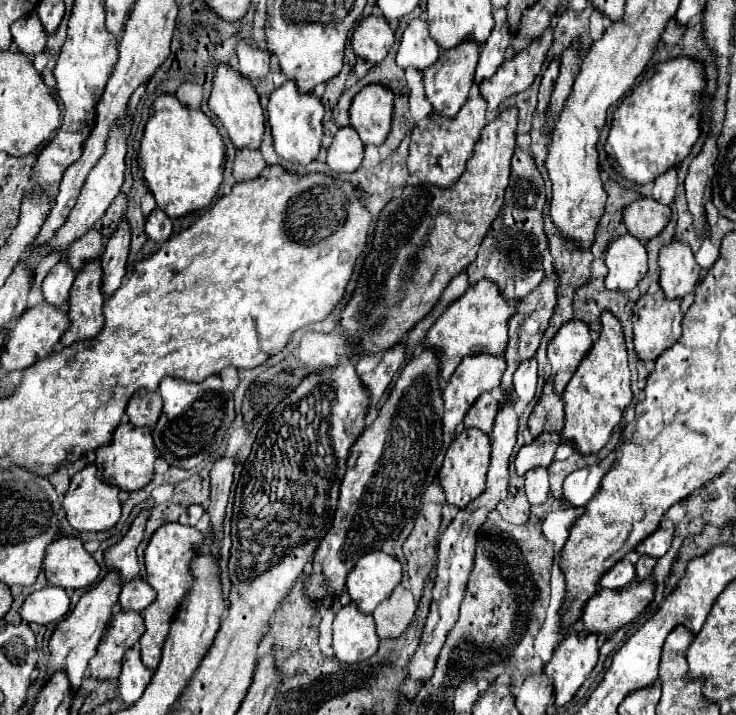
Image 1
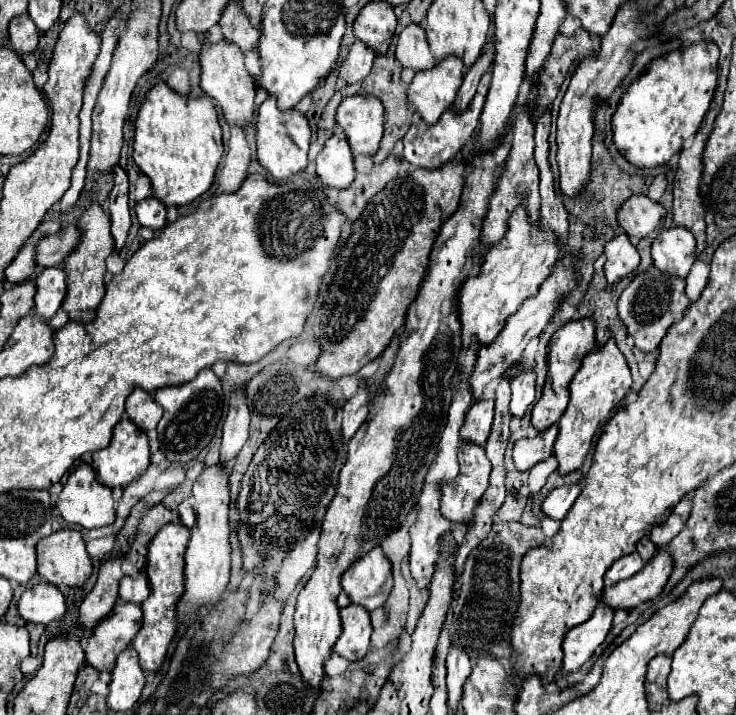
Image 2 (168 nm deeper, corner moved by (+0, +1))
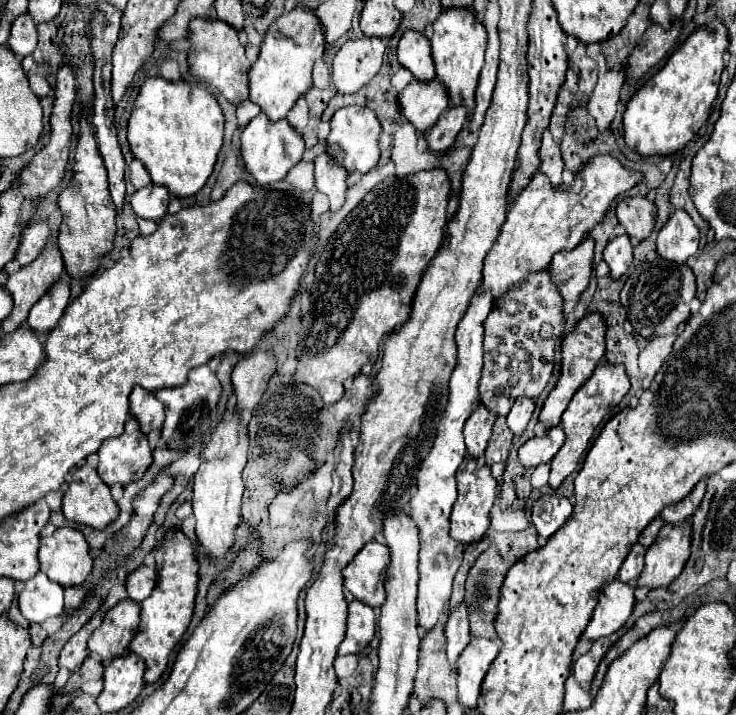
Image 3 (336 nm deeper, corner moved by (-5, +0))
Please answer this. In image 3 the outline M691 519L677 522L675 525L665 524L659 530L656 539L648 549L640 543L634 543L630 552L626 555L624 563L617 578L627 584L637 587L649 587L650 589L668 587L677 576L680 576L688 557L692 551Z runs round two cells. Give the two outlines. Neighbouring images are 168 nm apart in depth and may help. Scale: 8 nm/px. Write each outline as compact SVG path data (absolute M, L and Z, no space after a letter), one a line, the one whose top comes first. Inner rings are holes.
M691 519L677 522L675 525L665 524L659 530L656 539L645 555L645 565L637 580L637 587L649 587L650 589L668 587L677 576L680 576L688 557L692 551L692 528Z
M634 543L618 571L617 578L622 582L636 586L640 573L644 569L646 551L647 548L644 548L642 544Z

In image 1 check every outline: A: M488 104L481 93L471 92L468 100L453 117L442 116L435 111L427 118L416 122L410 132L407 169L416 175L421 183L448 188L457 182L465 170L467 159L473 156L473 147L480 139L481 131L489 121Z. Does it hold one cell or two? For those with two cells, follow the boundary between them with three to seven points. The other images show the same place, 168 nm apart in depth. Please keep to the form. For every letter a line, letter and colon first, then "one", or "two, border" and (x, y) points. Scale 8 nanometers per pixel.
A: one

